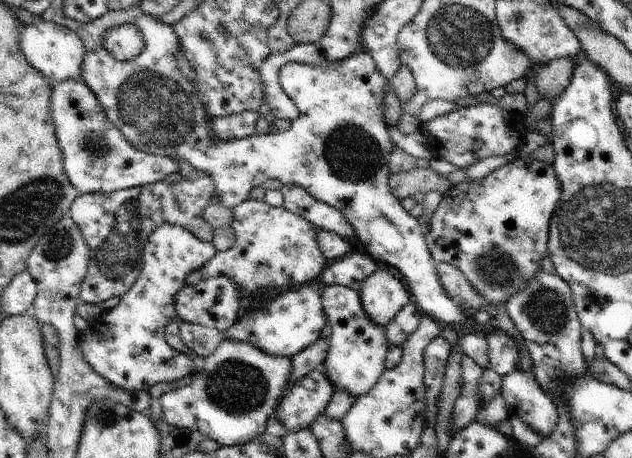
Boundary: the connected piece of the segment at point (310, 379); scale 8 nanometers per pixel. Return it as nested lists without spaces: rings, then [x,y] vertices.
[[[323,364],[296,381],[276,409],[276,419],[284,427],[281,437],[304,427],[310,428],[316,417],[326,410],[334,391],[334,385],[324,373]]]

